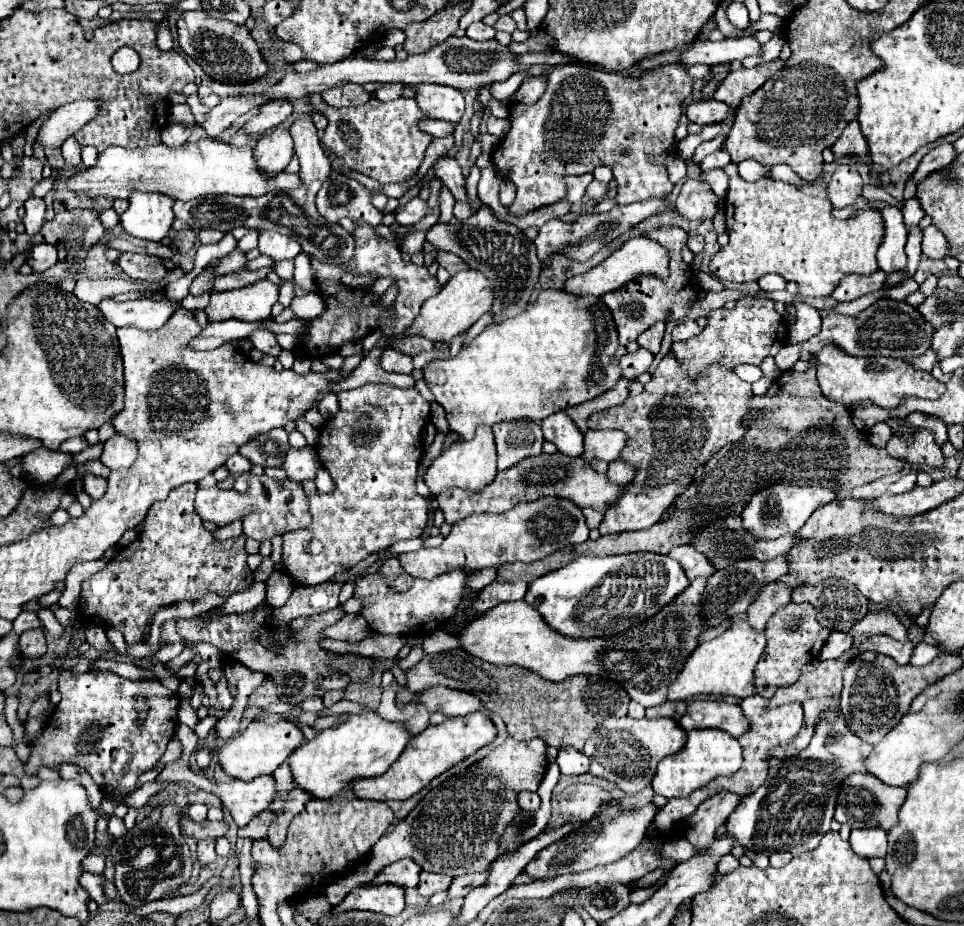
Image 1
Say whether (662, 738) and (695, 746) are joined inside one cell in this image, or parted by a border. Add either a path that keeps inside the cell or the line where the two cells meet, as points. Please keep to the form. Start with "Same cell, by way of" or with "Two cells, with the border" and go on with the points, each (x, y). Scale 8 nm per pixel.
Two cells, with the border (651, 785), (658, 763), (664, 757), (675, 755), (684, 748), (687, 741), (687, 732)

